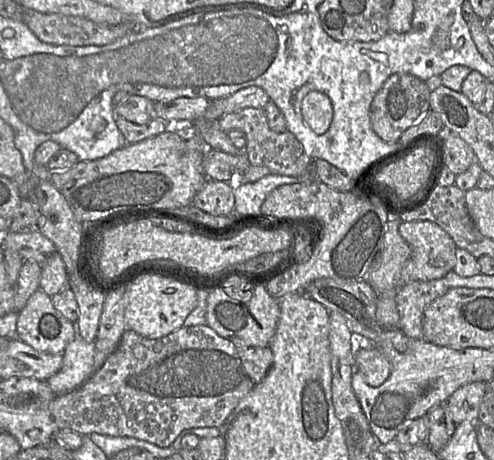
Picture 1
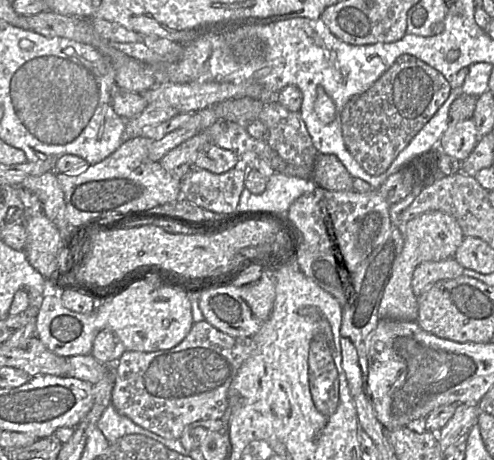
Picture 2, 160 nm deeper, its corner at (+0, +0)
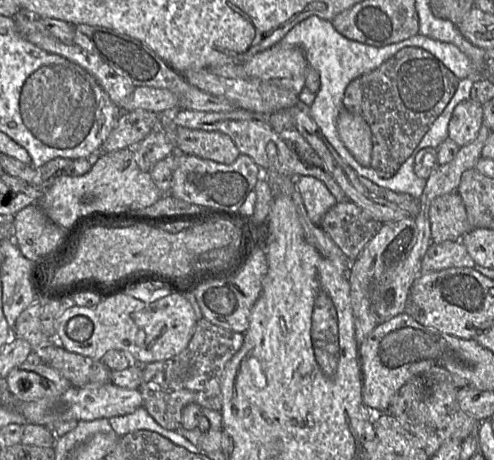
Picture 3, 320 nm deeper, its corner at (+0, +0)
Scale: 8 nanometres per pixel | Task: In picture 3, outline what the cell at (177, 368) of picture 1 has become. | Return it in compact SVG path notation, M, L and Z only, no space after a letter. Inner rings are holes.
M205 318L196 322L191 340L178 355L142 365L143 378L138 388L142 407L167 430L182 427L182 410L191 403L202 408L221 411L221 378L226 363L239 351L244 334L213 325Z

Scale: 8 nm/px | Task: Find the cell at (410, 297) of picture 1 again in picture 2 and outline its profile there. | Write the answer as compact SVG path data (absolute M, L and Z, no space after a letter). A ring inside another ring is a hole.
M454 257L436 262L423 262L414 270L411 282L413 292L419 297L436 282L461 276L464 269Z

